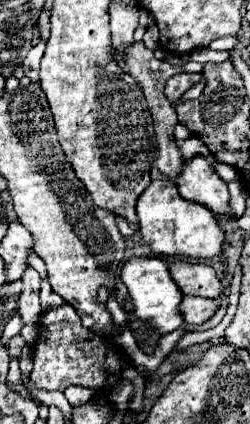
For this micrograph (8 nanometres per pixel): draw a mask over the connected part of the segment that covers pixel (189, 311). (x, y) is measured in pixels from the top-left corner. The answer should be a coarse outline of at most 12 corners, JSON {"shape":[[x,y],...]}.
{"shape":[[184,296],[186,324],[204,324],[218,310],[214,298]]}

